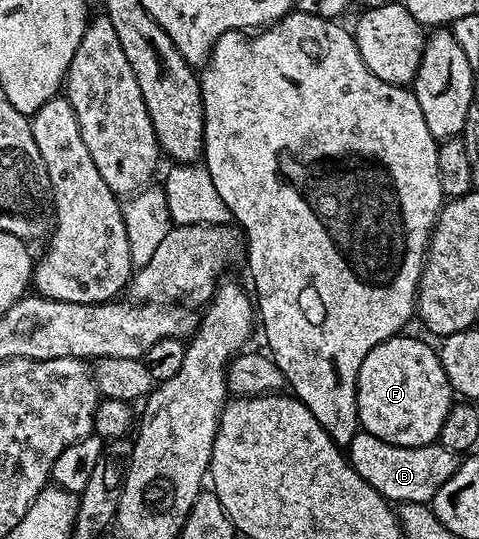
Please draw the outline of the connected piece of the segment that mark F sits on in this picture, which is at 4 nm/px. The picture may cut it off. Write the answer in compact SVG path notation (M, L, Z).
M388 338L370 348L362 368L358 368L356 407L363 433L378 436L378 440L399 446L431 446L440 437L442 420L454 405L454 393L440 363L439 353L420 338Z

